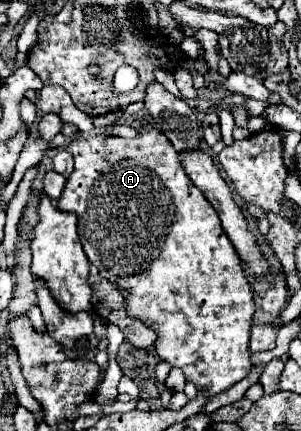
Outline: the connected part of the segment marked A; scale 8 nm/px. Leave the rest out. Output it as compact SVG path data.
M149 129L149 131L141 131L141 135L137 139L123 139L123 137L91 137L91 139L75 139L67 145L67 151L73 155L74 169L73 173L67 179L65 191L61 195L61 199L57 201L57 207L61 211L71 211L77 213L79 217L79 237L83 243L83 249L89 257L89 261L99 269L99 275L109 279L111 283L117 285L117 289L121 289L125 293L127 289L127 307L129 313L135 315L137 319L141 319L143 323L149 323L155 331L157 331L157 341L155 341L155 349L157 355L167 361L173 367L179 367L183 371L183 375L193 381L199 389L209 389L209 395L217 395L225 389L229 389L231 385L235 385L237 381L245 379L251 371L251 351L249 351L249 331L251 331L251 317L255 313L255 303L253 303L253 293L251 293L251 285L243 273L241 267L241 259L235 251L235 247L231 245L229 237L225 235L219 215L213 209L213 205L207 201L207 197L193 185L193 181L187 177L187 173L181 167L179 155L177 151L173 151L173 147L169 147L169 139L165 139L165 135L161 135L161 131L157 129Z

